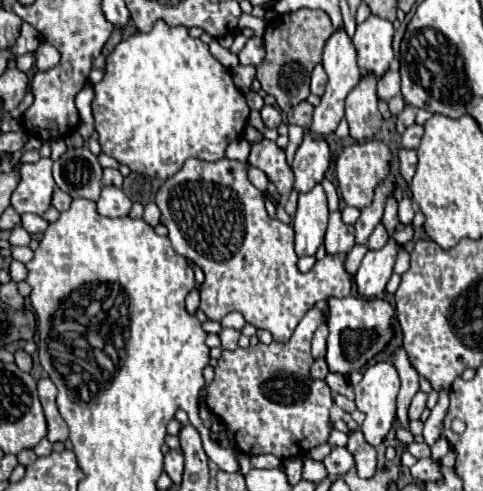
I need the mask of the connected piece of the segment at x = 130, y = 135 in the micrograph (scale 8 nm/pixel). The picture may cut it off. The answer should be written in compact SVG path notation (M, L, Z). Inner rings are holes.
M156 20L150 32L140 32L136 30L132 36L128 36L126 40L122 40L106 58L106 66L104 66L104 78L100 84L94 86L94 100L92 100L92 114L96 120L96 132L100 136L100 146L102 152L112 156L118 164L126 164L132 172L136 174L146 174L150 178L158 178L158 180L166 180L172 174L176 174L186 158L198 158L198 160L206 160L206 162L216 162L220 158L224 158L224 150L226 146L240 138L246 122L248 122L248 114L250 108L246 104L246 98L242 96L242 92L234 86L232 82L232 74L230 70L226 70L208 50L208 44L204 44L200 38L190 38L188 36L188 28L186 26L168 26L164 20Z

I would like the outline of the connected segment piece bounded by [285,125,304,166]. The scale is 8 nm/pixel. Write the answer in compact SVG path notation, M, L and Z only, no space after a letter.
M289 125L288 127L288 138L289 145L286 148L286 160L288 164L291 166L294 160L294 155L301 144L304 137L304 129L297 125Z

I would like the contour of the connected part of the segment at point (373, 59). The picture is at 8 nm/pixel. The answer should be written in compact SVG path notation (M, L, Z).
M370 16L366 22L358 24L352 42L356 46L358 66L362 72L372 70L376 74L384 74L388 70L394 58L392 34L392 22L378 16Z

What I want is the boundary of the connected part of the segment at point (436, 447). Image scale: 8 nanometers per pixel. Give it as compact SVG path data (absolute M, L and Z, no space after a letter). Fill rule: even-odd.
M440 437L431 447L431 456L434 460L439 460L450 451L451 447L446 438Z

